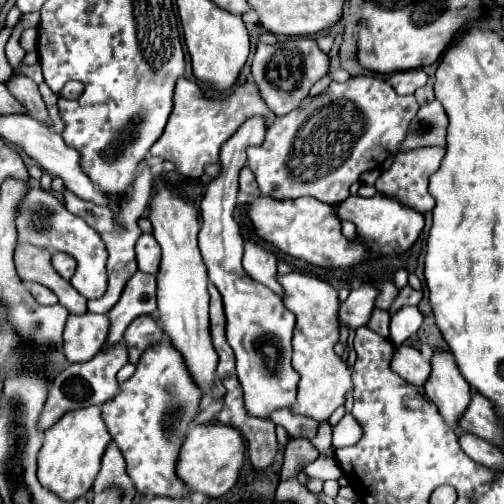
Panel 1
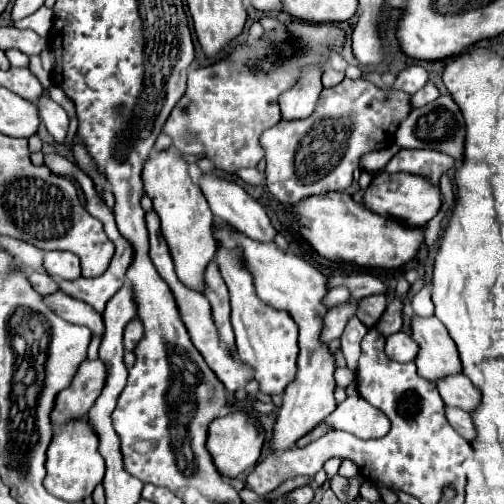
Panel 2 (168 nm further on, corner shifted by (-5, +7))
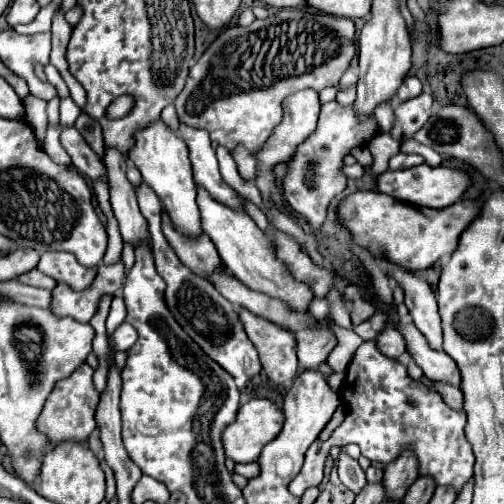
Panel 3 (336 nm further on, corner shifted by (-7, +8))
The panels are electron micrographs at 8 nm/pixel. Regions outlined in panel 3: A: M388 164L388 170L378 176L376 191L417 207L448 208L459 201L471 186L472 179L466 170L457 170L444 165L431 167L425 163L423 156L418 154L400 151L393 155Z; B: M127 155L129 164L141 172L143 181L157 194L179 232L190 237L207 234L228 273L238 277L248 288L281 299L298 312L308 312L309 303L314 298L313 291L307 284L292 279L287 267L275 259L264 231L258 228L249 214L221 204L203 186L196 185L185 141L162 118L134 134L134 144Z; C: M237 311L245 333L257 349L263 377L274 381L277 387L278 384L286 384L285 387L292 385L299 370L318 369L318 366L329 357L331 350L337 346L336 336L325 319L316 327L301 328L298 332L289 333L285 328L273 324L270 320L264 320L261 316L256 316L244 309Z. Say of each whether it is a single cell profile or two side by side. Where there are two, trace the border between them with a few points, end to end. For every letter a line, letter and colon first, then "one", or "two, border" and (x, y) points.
A: two, border (424, 163), (401, 169), (388, 169)
B: two, border (197, 185), (195, 201), (203, 232)
C: two, border (294, 333), (294, 351), (300, 369)

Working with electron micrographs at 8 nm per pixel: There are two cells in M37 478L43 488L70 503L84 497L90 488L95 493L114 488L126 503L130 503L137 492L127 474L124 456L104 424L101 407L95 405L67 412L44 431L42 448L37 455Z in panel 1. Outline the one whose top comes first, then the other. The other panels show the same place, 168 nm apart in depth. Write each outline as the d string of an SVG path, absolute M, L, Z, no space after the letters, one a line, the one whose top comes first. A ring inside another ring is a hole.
M91 406L67 412L59 422L44 431L42 448L37 455L37 478L43 488L60 500L73 503L93 488L102 456L112 441L101 416L101 407Z
M114 440L109 442L102 456L101 467L93 485L95 493L103 492L107 488L116 489L126 503L130 503L137 492L132 479L127 474L124 456Z

